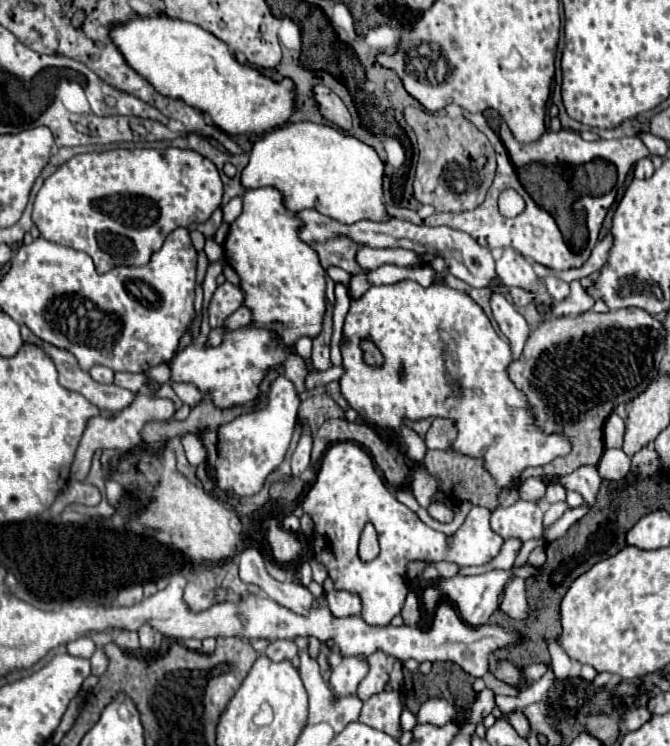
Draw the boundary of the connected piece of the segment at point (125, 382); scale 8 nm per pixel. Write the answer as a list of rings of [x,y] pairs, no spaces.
[[[116,373],[116,379],[114,379],[114,383],[118,387],[130,389],[134,393],[146,389],[146,381],[148,381],[148,377],[144,373]]]

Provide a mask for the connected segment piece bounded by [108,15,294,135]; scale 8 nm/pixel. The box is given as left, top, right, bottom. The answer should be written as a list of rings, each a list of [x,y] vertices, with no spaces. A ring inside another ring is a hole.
[[[156,15],[156,17],[132,17],[126,23],[116,23],[110,27],[108,33],[110,41],[118,47],[126,63],[142,75],[148,83],[154,85],[154,89],[166,97],[172,99],[182,99],[186,105],[196,107],[204,113],[208,113],[214,121],[216,127],[230,135],[244,135],[244,133],[254,133],[262,135],[270,129],[276,129],[278,125],[286,123],[292,115],[294,107],[294,85],[290,79],[284,79],[282,83],[276,83],[262,75],[256,67],[246,67],[240,65],[230,49],[226,47],[224,41],[214,37],[212,33],[204,31],[202,27],[194,23],[186,23],[180,19],[170,19],[166,15]]]

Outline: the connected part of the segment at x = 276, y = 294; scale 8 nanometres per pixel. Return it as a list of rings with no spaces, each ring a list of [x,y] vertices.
[[[258,187],[258,189],[250,189],[250,191],[244,193],[242,201],[244,201],[242,215],[230,225],[230,233],[228,233],[226,241],[224,241],[224,257],[226,257],[226,261],[232,265],[232,269],[234,269],[234,271],[238,273],[238,277],[240,277],[240,285],[238,285],[238,287],[244,291],[244,307],[248,307],[250,315],[252,315],[250,325],[272,331],[272,333],[278,337],[278,343],[284,345],[286,351],[290,351],[290,349],[294,349],[294,345],[296,345],[296,341],[298,341],[300,337],[310,337],[310,339],[314,339],[314,337],[320,335],[320,329],[322,329],[322,317],[324,317],[324,311],[326,311],[326,293],[324,293],[324,291],[326,291],[326,271],[324,271],[324,267],[320,265],[318,253],[316,253],[308,243],[304,243],[304,241],[300,239],[298,233],[300,233],[300,229],[304,227],[304,223],[302,223],[302,219],[298,217],[298,213],[286,209],[286,205],[284,205],[284,195],[282,195],[278,189],[274,189],[274,187]]]

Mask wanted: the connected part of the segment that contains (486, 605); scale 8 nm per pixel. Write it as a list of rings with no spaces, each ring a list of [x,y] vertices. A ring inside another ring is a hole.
[[[490,571],[490,573],[482,573],[482,575],[474,575],[474,577],[460,577],[460,575],[454,575],[450,579],[440,579],[436,585],[430,585],[422,591],[422,601],[424,601],[424,609],[426,613],[430,615],[434,611],[434,601],[440,601],[440,599],[450,599],[460,617],[472,625],[472,627],[478,627],[478,625],[484,625],[488,623],[490,615],[500,607],[500,595],[506,587],[506,583],[510,581],[514,573],[512,571]]]

